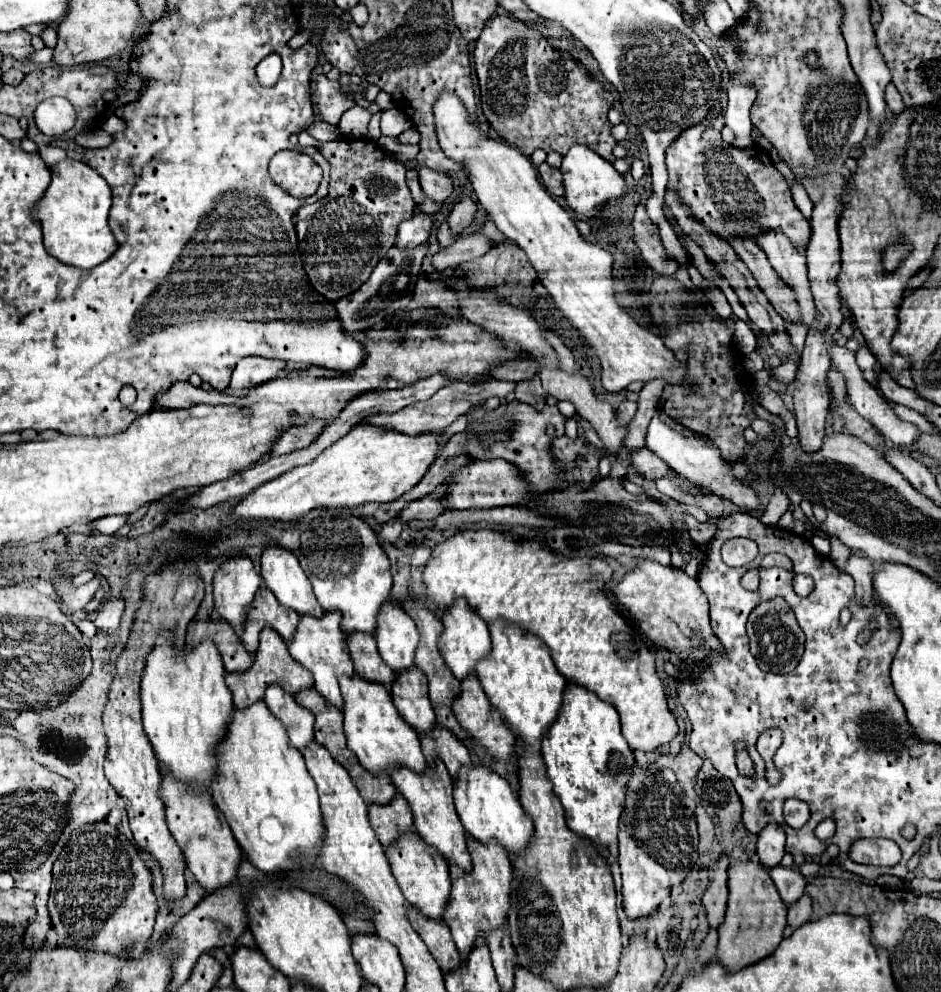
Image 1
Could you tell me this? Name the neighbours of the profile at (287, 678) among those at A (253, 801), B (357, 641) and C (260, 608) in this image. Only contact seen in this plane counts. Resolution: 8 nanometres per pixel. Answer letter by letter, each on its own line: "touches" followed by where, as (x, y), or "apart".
A: touches (248, 705)
B: apart
C: touches (273, 629)

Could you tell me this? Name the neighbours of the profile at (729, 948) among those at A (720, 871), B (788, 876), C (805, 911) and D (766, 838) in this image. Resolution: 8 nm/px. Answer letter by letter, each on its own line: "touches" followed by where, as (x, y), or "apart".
A: touches (728, 895)
B: touches (776, 888)
C: touches (786, 922)
D: touches (763, 865)

